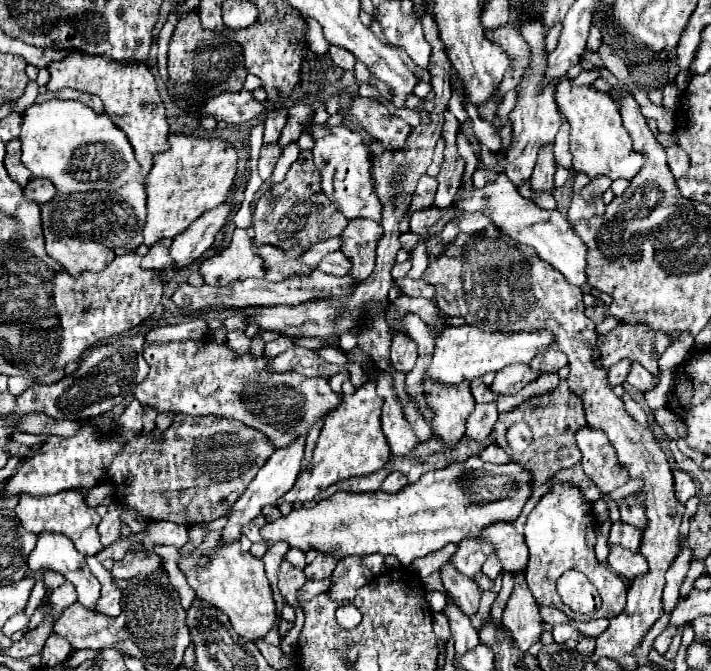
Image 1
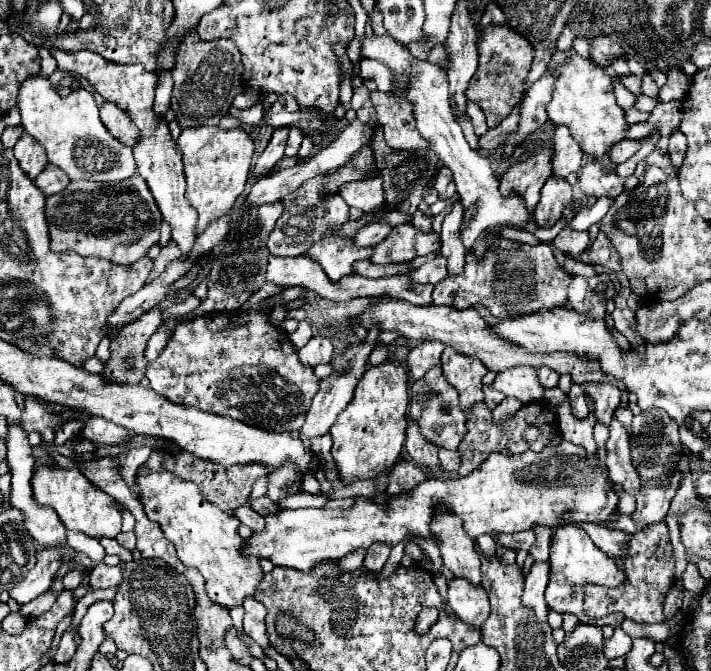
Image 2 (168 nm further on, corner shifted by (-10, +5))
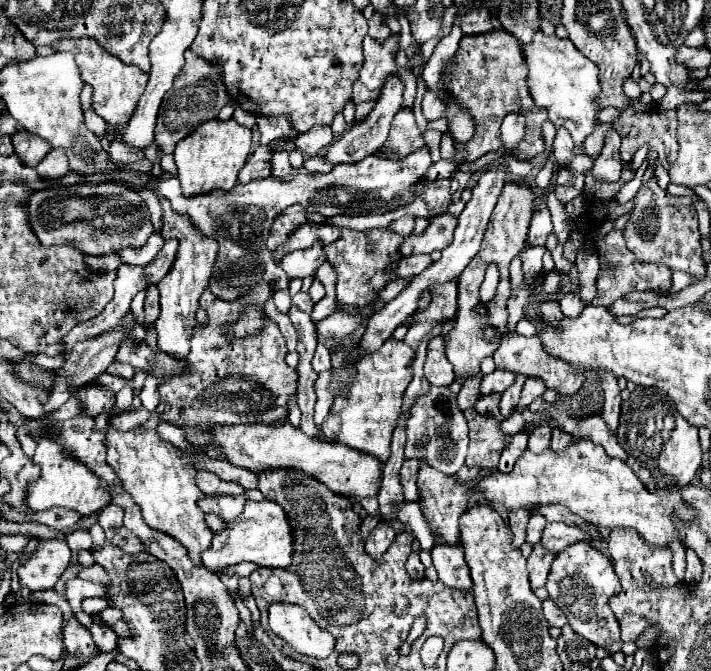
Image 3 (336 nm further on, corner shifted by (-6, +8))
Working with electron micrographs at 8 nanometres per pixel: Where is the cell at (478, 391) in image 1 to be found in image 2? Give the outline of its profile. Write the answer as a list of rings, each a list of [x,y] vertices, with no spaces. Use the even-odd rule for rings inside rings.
[[[486,385],[486,387],[484,387],[484,395],[486,395],[484,403],[488,405],[488,409],[494,409],[494,407],[504,399],[504,395],[502,395],[500,391],[496,391],[492,385]]]

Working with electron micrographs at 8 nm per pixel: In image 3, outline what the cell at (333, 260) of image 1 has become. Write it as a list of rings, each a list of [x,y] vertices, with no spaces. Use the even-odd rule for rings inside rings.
[[[408,256],[408,258],[402,258],[402,262],[396,266],[396,274],[400,278],[410,278],[426,270],[430,264],[432,264],[430,256]]]

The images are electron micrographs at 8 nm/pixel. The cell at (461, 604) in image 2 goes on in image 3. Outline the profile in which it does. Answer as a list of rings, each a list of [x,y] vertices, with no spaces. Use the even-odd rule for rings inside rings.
[[[434,536],[432,548],[432,564],[438,572],[438,578],[448,588],[458,588],[462,592],[470,592],[470,570],[464,560],[462,544],[446,544],[440,536]]]

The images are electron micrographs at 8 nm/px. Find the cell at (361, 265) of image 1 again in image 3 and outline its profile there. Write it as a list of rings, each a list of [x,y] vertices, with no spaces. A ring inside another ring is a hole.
[[[452,214],[438,216],[430,220],[426,232],[422,236],[408,236],[402,244],[402,254],[412,256],[412,254],[430,254],[430,252],[442,252],[454,236],[454,228],[458,224],[458,218]]]

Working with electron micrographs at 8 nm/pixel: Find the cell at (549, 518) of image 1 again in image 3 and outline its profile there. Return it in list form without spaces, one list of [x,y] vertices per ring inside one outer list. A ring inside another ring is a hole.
[[[578,542],[562,550],[552,562],[546,590],[550,598],[558,604],[558,608],[566,614],[568,624],[572,626],[574,632],[590,640],[594,646],[602,646],[610,654],[616,654],[622,650],[624,642],[620,640],[620,628],[608,606],[610,598],[616,596],[622,588],[612,562],[602,552],[594,550],[586,542]]]

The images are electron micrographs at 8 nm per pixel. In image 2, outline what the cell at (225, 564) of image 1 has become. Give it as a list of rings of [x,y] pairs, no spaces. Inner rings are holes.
[[[138,471],[142,505],[152,521],[158,521],[166,539],[174,543],[184,565],[194,567],[206,581],[208,597],[228,609],[240,607],[244,597],[252,597],[264,577],[258,555],[246,555],[246,541],[238,535],[240,521],[208,503],[194,483],[186,483],[168,471]]]

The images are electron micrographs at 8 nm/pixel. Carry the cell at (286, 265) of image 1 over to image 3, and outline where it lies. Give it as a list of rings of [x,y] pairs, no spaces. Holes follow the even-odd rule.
[[[342,228],[336,242],[326,246],[328,260],[332,262],[338,284],[336,294],[338,302],[344,306],[368,306],[372,300],[378,298],[378,292],[398,276],[394,274],[394,266],[398,260],[402,260],[400,244],[404,242],[404,236],[392,232],[392,230],[368,230],[368,232],[356,232],[350,228]],[[372,248],[372,250],[370,250]]]

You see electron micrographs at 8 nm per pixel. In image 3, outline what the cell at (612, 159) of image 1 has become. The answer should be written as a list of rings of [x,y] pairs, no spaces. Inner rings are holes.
[[[536,32],[530,44],[522,46],[524,62],[528,66],[528,88],[534,104],[538,108],[548,110],[548,118],[556,128],[564,126],[574,144],[582,144],[588,134],[596,128],[596,104],[594,98],[600,92],[598,82],[598,66],[582,56],[578,48],[568,38],[546,36],[544,32]]]

